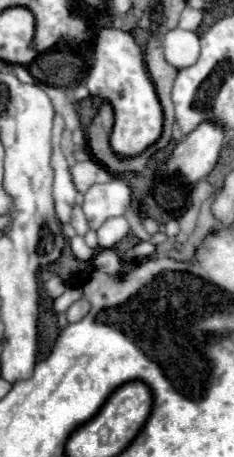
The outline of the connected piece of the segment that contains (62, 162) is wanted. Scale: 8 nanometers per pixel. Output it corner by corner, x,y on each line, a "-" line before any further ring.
58,138
54,140
54,152
52,152
52,170
54,170
54,188
52,188
52,194
54,194
54,202
56,202
56,214
58,214
58,220
60,222
70,222
70,212
72,212
72,206
76,202
76,188
74,188
74,182
72,182
72,176
70,176
70,166
60,150
60,144
58,144

